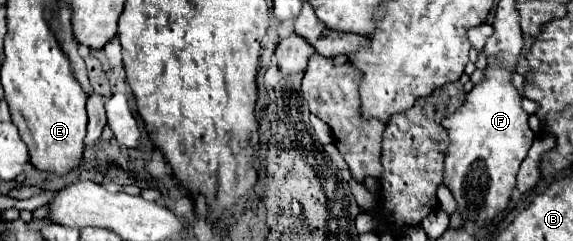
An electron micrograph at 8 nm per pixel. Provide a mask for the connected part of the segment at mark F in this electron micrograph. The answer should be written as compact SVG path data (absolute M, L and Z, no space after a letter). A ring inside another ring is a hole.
M486 69L488 79L474 85L472 93L468 93L464 105L446 117L442 121L444 129L450 137L450 147L444 159L444 185L452 191L456 199L456 209L462 215L466 223L484 223L494 219L498 213L502 213L510 201L510 195L516 185L516 173L524 157L528 155L528 149L534 141L534 133L528 127L528 113L522 111L520 99L522 93L510 85L512 71L508 69Z

